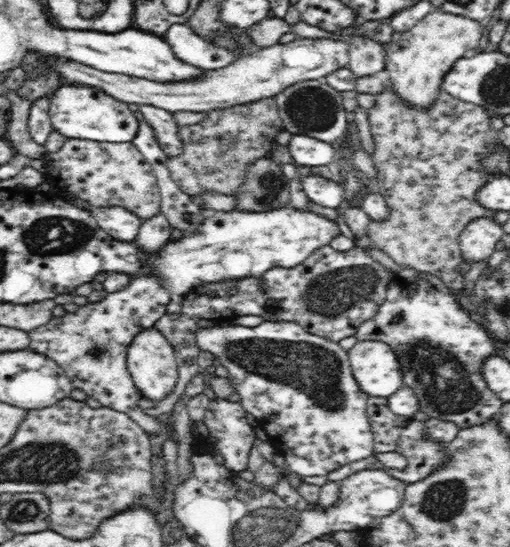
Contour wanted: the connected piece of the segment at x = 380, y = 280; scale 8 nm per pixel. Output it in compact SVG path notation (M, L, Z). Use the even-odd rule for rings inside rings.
M326 244L294 268L280 266L267 270L258 278L244 277L231 282L201 284L184 295L181 312L194 320L206 318L217 322L248 314L262 316L265 321L292 321L310 334L338 343L342 338L354 336L363 322L376 316L393 280L392 274L374 260L362 244L346 252L338 252ZM261 284L266 288L265 293L261 290ZM232 286L237 287L234 295L226 291Z

